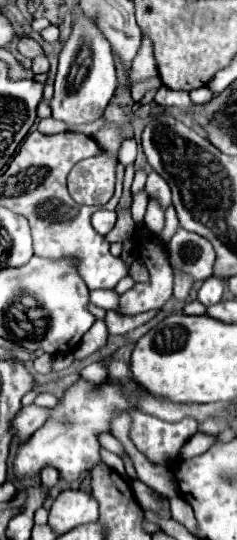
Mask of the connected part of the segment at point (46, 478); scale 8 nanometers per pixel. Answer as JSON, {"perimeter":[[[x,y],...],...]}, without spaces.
{"perimeter":[[[46,468],[46,470],[42,470],[40,472],[40,482],[42,482],[42,486],[44,488],[54,488],[56,484],[58,484],[58,472],[54,472],[52,468]]]}

